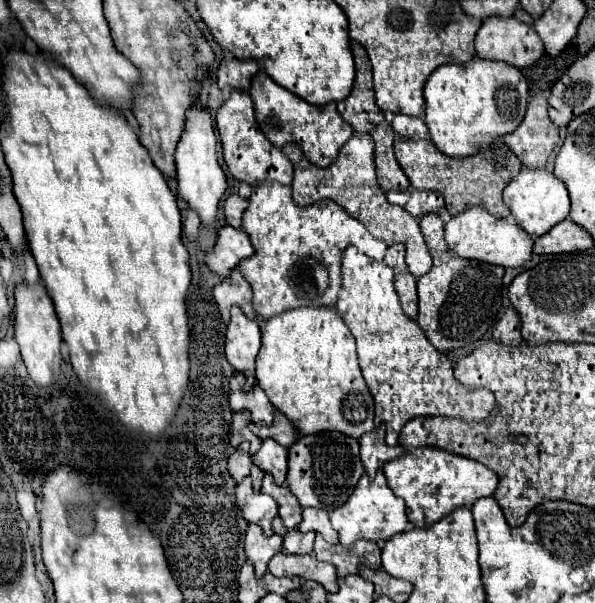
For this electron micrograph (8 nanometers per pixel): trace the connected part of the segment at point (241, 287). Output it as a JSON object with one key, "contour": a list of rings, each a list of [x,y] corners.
{"contour":[[[232,270],[232,274],[214,288],[214,300],[224,322],[230,320],[230,308],[234,304],[240,306],[248,318],[256,318],[256,312],[252,308],[252,288],[238,270]]]}

